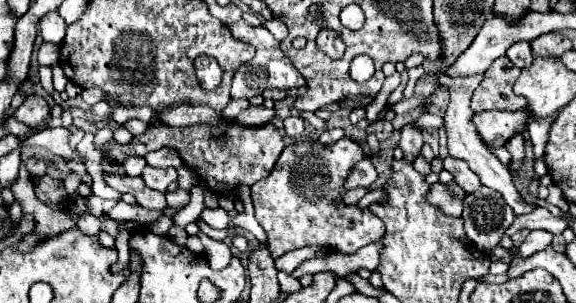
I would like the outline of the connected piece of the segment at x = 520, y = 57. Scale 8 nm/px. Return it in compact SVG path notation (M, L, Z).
M518 41L518 43L510 45L508 51L506 51L506 55L520 69L530 67L530 63L534 61L534 55L532 55L532 49L530 49L530 43L528 41Z

